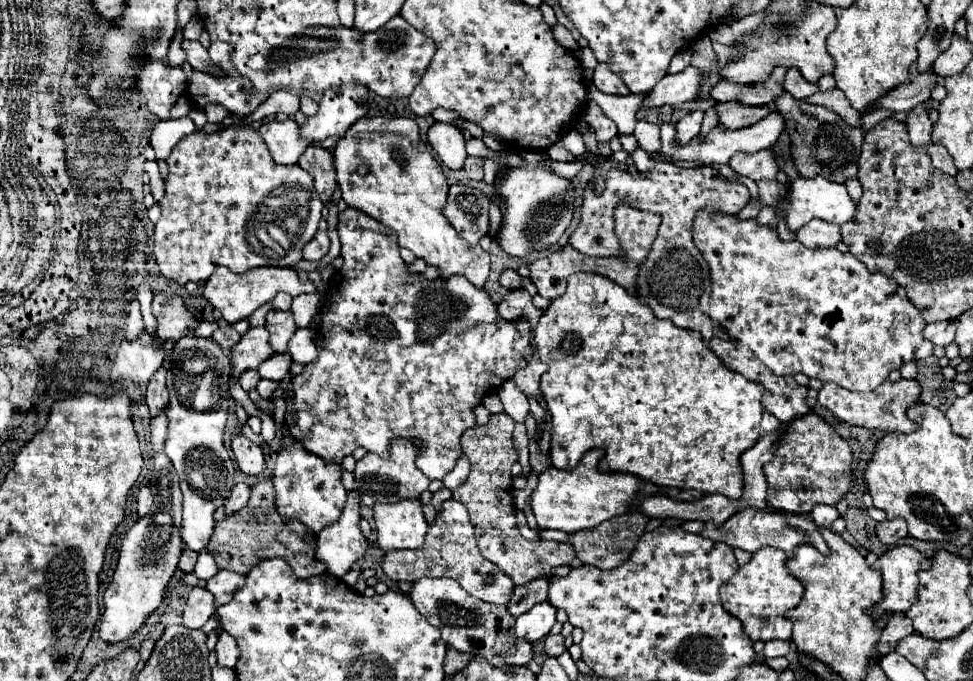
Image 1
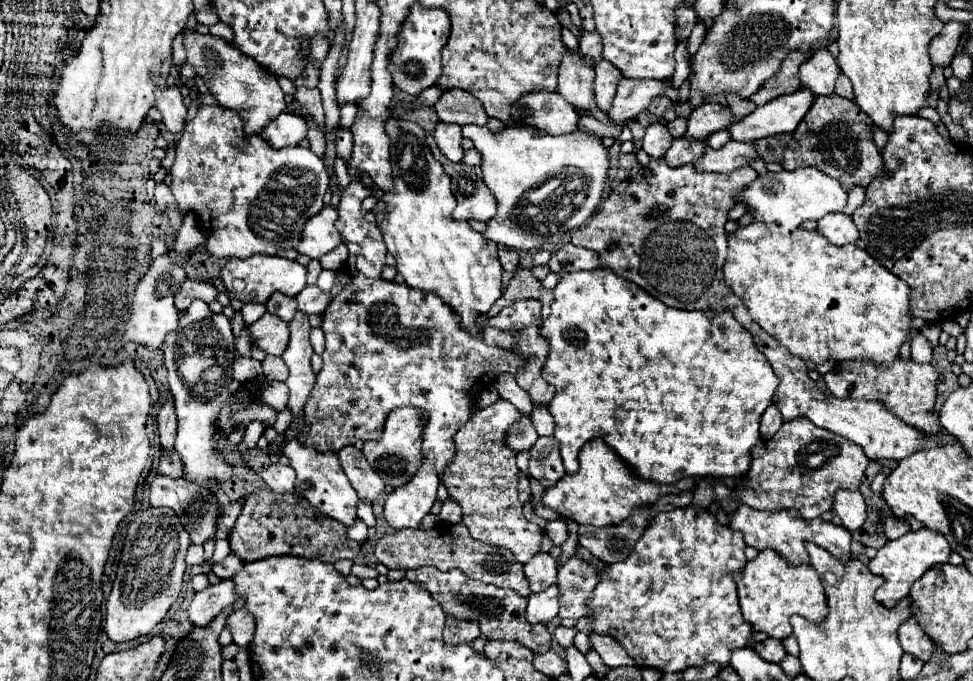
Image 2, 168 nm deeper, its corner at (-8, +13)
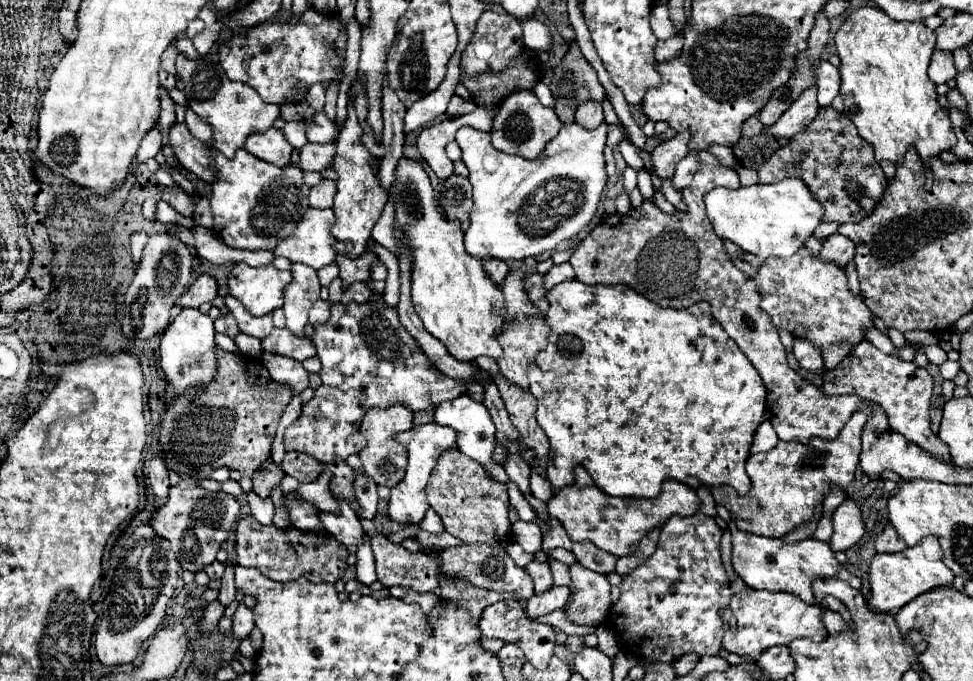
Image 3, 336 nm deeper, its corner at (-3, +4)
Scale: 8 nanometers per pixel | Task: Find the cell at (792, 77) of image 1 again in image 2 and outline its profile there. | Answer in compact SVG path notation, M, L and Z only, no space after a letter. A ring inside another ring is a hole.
M827 48L817 50L807 62L799 68L799 78L805 88L811 88L817 96L833 94L835 80L841 74L837 60L831 56Z

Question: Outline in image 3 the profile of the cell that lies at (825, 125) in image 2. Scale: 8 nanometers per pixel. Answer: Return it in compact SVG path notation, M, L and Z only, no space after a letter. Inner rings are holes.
M820 107L816 119L810 123L810 127L806 127L806 131L794 135L786 147L778 149L760 169L760 183L776 183L780 179L786 177L802 177L804 183L808 185L808 189L812 191L812 195L816 195L816 199L820 199L820 203L824 205L826 213L824 213L824 221L836 221L836 223L846 223L846 221L860 221L866 215L872 213L872 209L876 207L876 203L880 201L884 189L886 189L886 175L880 169L878 161L872 155L872 145L866 139L860 139L856 127L852 127L852 123L848 123L844 113L838 113L834 107Z

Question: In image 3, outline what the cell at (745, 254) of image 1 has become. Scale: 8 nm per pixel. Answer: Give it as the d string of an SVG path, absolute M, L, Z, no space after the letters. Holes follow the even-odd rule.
M800 247L796 255L792 255L788 261L780 259L766 259L766 263L758 269L754 277L750 277L756 283L756 289L760 291L760 309L768 313L772 319L772 325L776 329L790 331L794 339L804 339L812 347L816 347L820 353L832 345L858 345L866 339L866 331L874 329L874 315L864 303L860 293L852 293L848 287L848 275L846 269L838 263L822 261L818 255L812 255L806 247Z

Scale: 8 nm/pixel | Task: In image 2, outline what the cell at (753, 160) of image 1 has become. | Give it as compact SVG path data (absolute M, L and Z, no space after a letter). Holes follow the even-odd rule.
M727 142L719 150L713 150L711 146L705 148L703 156L695 160L695 170L701 172L731 172L741 166L747 166L749 160L757 158L757 152L751 144L745 142Z

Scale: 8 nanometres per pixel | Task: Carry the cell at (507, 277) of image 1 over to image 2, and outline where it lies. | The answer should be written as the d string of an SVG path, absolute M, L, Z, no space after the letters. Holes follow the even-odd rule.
M501 248L499 250L499 262L501 262L501 266L503 266L505 272L515 272L517 264L519 264L519 254L515 250Z

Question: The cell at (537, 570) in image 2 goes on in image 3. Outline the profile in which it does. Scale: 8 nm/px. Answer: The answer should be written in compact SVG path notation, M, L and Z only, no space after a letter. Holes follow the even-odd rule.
M534 559L534 561L530 561L524 569L526 569L526 573L532 577L532 581L534 581L534 593L536 593L536 595L548 591L548 589L554 585L548 563L540 563L540 561Z

